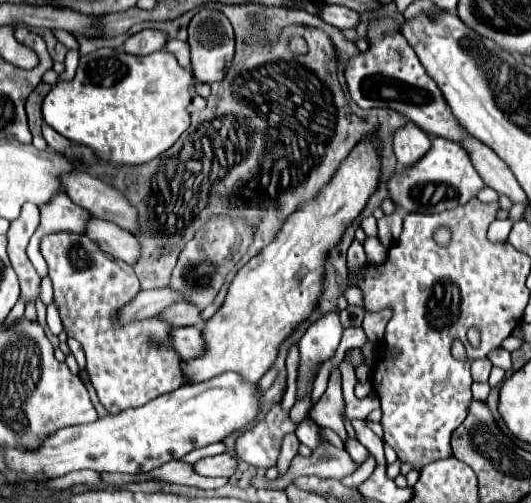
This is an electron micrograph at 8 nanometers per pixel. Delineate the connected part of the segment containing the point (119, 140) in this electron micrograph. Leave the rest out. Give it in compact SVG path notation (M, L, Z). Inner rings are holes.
M101 48L79 58L79 68L71 82L59 82L51 88L43 100L43 118L61 136L95 150L101 160L111 162L113 166L139 166L169 150L189 128L187 106L191 102L191 84L193 74L181 68L167 50L131 56L121 48Z

